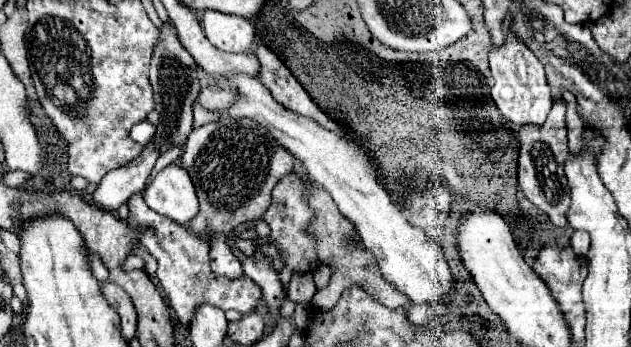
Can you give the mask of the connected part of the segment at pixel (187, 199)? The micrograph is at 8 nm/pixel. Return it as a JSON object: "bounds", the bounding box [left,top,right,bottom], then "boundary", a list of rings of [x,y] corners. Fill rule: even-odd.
{"bounds":[142,164,198,224],"boundary":[[[170,164],[160,170],[142,194],[154,212],[174,220],[176,224],[186,224],[198,214],[194,184],[180,164]]]}

